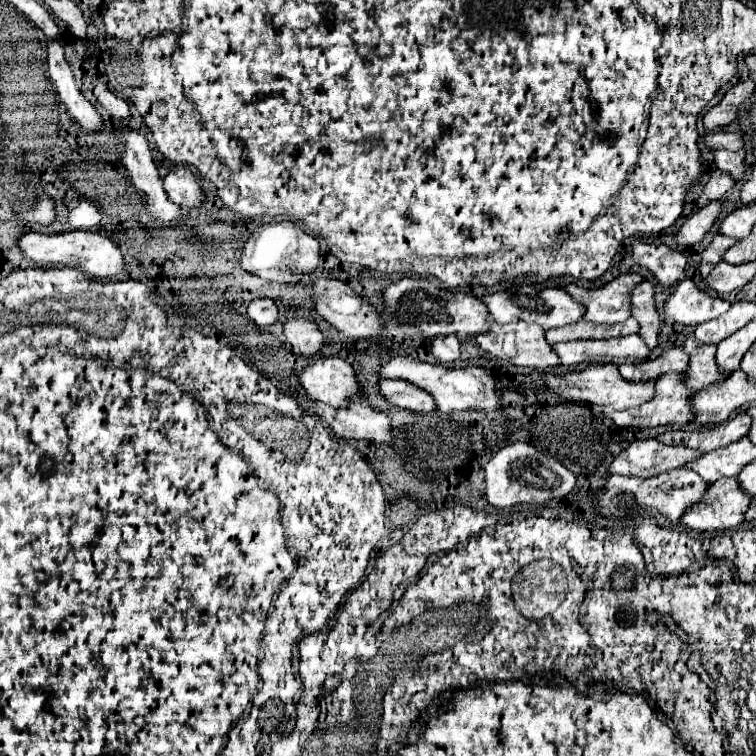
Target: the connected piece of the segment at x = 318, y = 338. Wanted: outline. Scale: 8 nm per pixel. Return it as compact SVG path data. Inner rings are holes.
M302 317L288 319L288 323L284 323L284 331L286 331L284 335L286 335L288 343L292 343L296 353L314 355L314 353L318 353L318 349L324 343L324 337L318 331L318 325L314 321L306 321Z

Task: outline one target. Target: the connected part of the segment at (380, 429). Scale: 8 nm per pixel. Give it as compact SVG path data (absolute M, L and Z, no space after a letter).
M352 401L348 409L332 409L322 405L320 415L340 439L370 439L390 443L388 417L374 411L366 401Z

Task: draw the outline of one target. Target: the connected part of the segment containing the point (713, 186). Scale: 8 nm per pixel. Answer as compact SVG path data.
M712 171L712 173L710 173L710 181L704 185L702 195L696 199L696 205L698 205L698 207L704 207L704 205L708 205L708 203L714 201L714 199L724 197L724 195L734 187L734 183L736 183L736 181L734 181L730 175L720 173L720 171Z

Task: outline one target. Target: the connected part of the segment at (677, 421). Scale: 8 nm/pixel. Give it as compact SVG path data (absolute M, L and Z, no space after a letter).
M666 373L664 377L656 379L656 397L652 397L652 401L646 401L644 405L638 405L636 409L624 409L624 411L602 407L602 413L610 417L618 427L644 429L644 427L660 427L660 425L686 425L692 421L692 411L688 407L690 395L692 391L686 389L682 383L682 373Z

